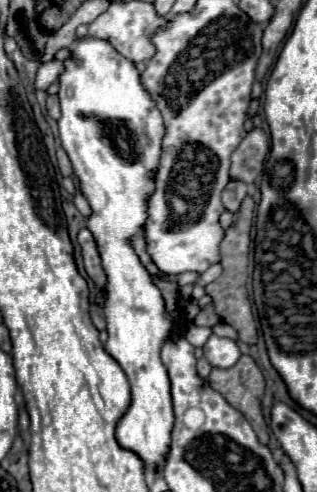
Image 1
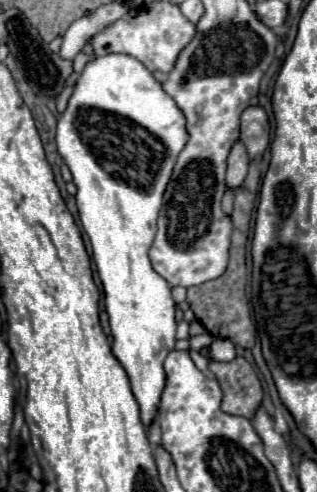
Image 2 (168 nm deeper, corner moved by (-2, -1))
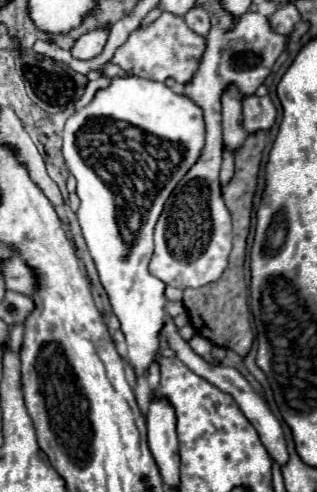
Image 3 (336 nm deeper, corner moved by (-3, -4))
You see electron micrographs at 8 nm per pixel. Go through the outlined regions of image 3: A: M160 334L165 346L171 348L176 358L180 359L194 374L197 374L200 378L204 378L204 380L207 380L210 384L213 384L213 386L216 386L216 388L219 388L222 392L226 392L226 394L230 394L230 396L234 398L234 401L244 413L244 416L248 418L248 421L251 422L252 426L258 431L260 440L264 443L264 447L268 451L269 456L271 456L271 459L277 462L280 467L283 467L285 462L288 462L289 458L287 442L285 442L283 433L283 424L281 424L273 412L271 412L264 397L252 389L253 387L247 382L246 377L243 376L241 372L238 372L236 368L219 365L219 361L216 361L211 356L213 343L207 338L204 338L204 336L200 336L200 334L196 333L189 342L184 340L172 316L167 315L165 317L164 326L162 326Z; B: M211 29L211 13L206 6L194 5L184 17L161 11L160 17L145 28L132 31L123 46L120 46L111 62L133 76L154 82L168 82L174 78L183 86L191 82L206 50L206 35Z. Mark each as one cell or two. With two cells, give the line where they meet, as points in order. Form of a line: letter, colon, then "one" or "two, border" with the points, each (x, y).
A: two, border (189, 342), (189, 345), (201, 357), (218, 365)
B: two, border (183, 17), (183, 21), (190, 29), (204, 37)

